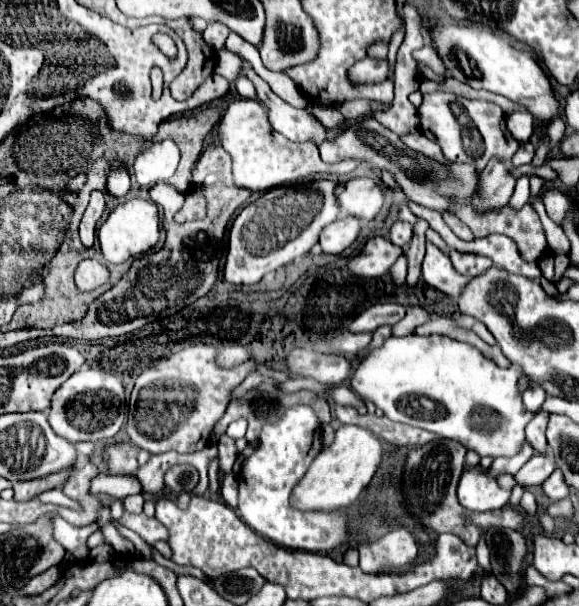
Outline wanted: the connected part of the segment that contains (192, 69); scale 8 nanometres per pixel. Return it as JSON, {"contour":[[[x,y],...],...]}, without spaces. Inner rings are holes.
{"contour":[[[185,18],[167,20],[165,24],[171,26],[187,46],[189,62],[183,72],[171,82],[171,96],[177,100],[187,100],[213,74],[215,52],[203,40],[202,32],[193,30]]]}

